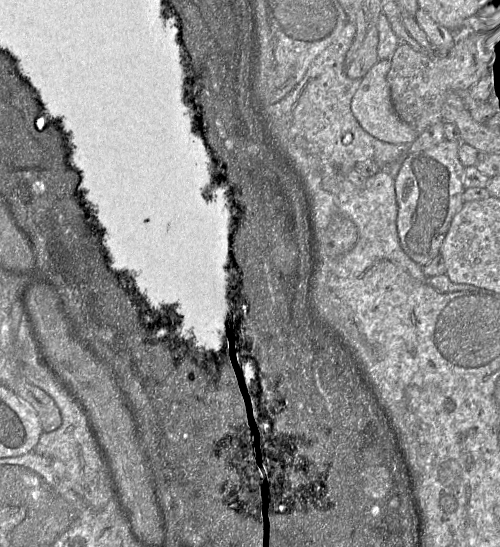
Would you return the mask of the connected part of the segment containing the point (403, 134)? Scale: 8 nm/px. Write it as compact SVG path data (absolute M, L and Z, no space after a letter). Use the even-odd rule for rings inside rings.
M386 58L378 60L370 68L352 98L351 109L361 126L373 136L394 144L412 144L419 133L404 122L394 109L390 85L387 80L391 65L392 58Z

